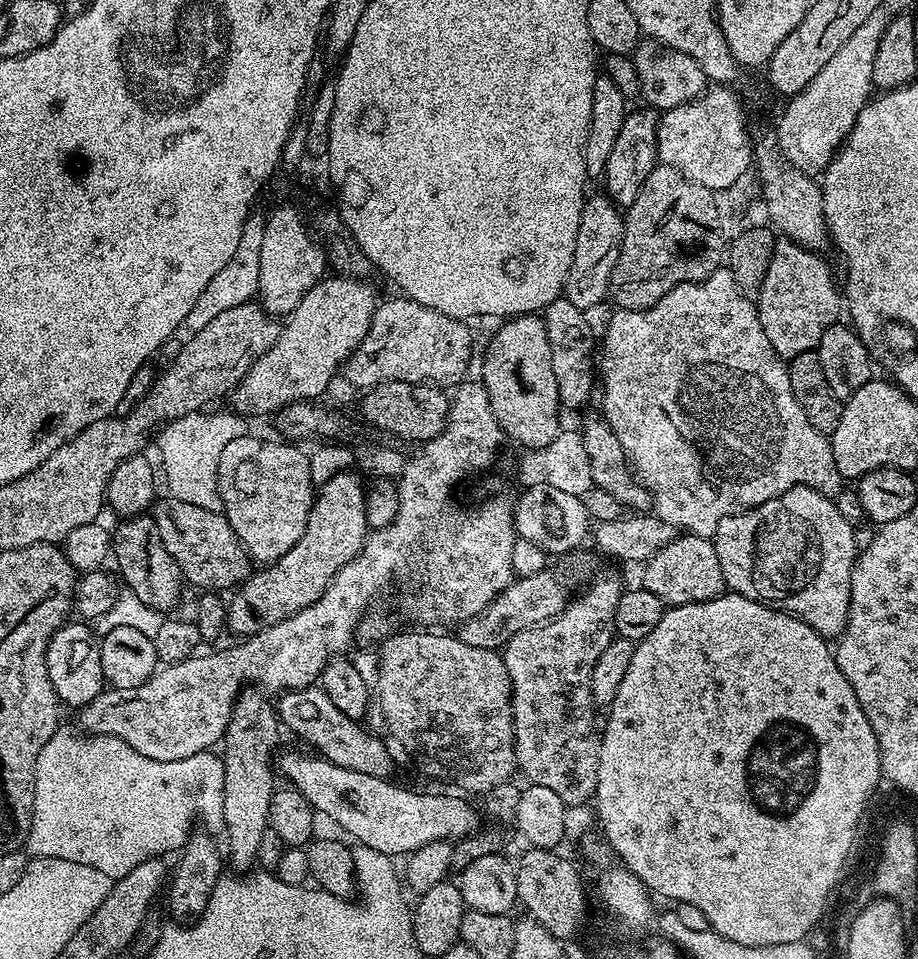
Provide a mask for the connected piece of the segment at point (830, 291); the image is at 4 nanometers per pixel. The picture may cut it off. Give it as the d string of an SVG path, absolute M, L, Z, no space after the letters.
M777 239L774 254L770 258L770 270L766 270L766 282L758 301L762 330L770 338L770 346L782 357L791 358L810 352L820 345L822 334L837 323L836 311L842 308L838 286L832 282L828 264L813 249L803 248L793 240Z

